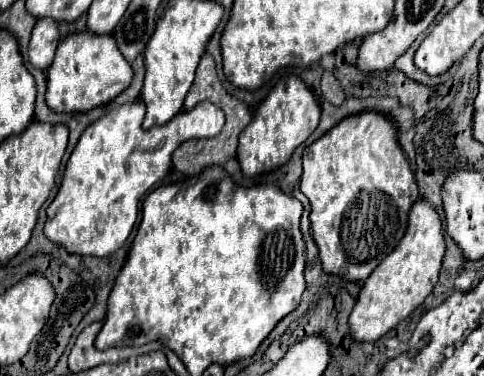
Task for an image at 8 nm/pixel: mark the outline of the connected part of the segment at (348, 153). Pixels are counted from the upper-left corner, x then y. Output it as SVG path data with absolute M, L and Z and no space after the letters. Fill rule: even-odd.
M363 112L341 120L305 150L301 192L311 202L311 234L319 248L323 270L351 282L367 280L379 262L399 244L407 230L409 210L419 198L411 166L397 142L397 130L389 118L377 112Z

